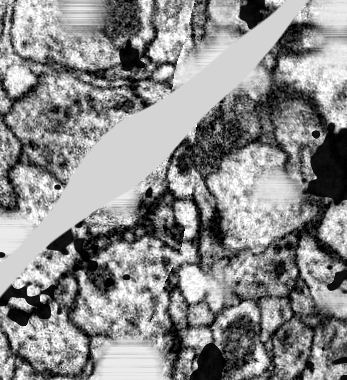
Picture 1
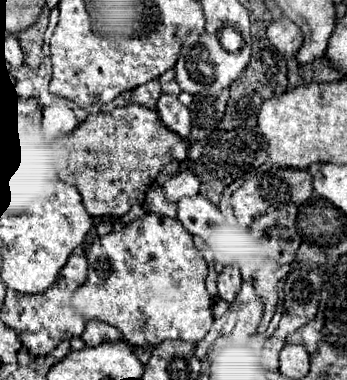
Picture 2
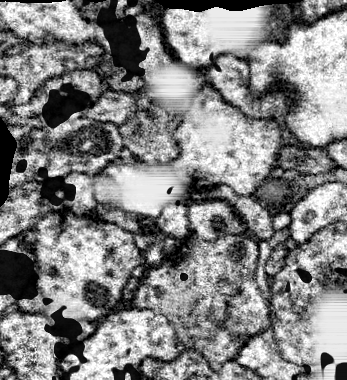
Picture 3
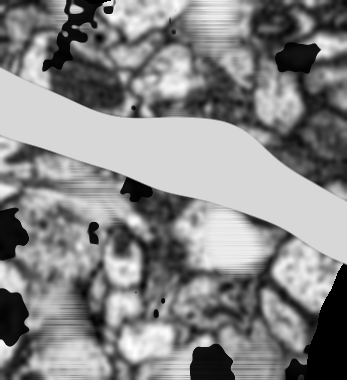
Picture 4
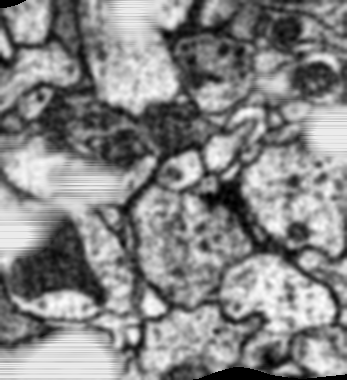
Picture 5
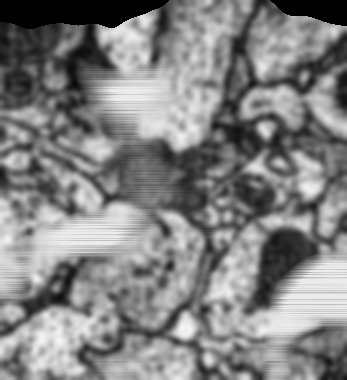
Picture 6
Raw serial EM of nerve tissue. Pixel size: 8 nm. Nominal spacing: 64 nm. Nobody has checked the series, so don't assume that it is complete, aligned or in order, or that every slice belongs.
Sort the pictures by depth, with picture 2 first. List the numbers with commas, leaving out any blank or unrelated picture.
2, 6, 5, 4, 1, 3

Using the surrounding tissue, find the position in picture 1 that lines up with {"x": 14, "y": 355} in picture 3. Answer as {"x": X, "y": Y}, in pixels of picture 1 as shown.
{"x": 42, "y": 359}

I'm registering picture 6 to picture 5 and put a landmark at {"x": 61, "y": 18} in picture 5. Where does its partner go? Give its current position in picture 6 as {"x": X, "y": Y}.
{"x": 243, "y": 58}

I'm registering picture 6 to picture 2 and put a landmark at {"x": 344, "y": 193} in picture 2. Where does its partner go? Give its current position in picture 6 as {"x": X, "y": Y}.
{"x": 118, "y": 52}

